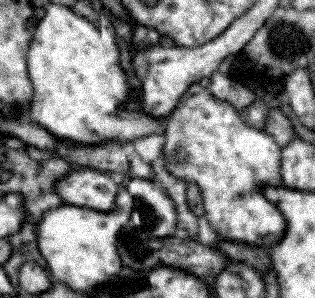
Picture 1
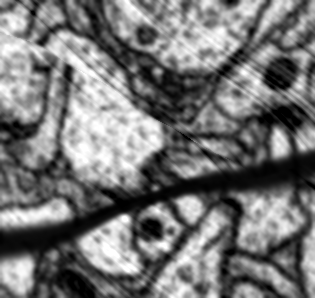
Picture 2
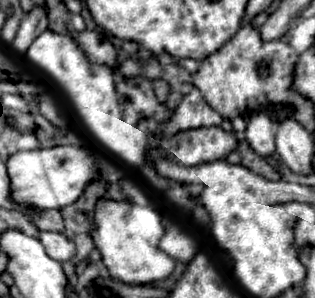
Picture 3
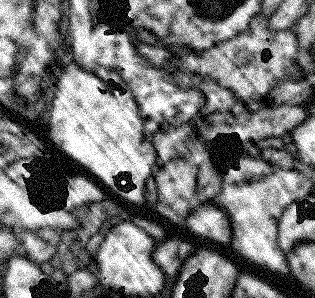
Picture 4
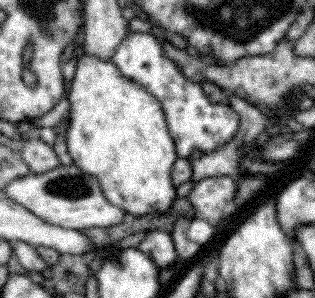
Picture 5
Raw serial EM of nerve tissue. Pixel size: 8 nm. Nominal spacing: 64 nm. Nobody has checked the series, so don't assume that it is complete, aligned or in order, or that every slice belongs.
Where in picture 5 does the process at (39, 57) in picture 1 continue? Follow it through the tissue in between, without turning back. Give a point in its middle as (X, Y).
(119, 134)

